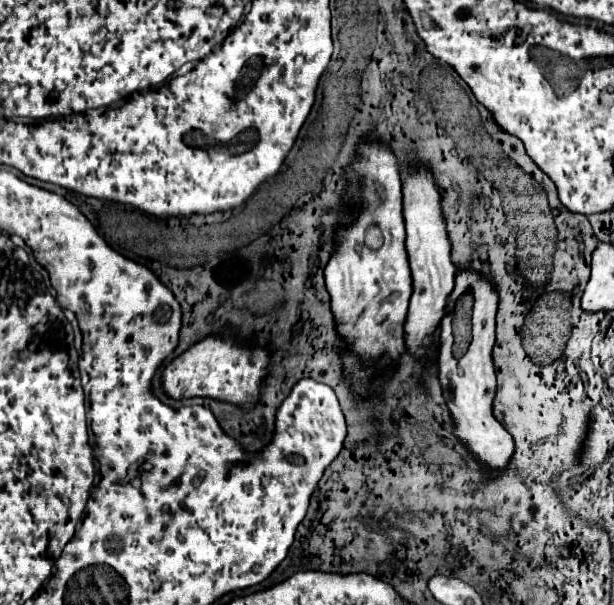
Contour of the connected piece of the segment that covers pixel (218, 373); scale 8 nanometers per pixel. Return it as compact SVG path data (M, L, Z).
M208 336L178 356L172 364L166 366L162 374L164 390L172 398L184 396L210 396L220 400L230 400L232 404L254 404L258 400L258 386L262 376L266 376L266 352L234 348L228 340L220 336Z

